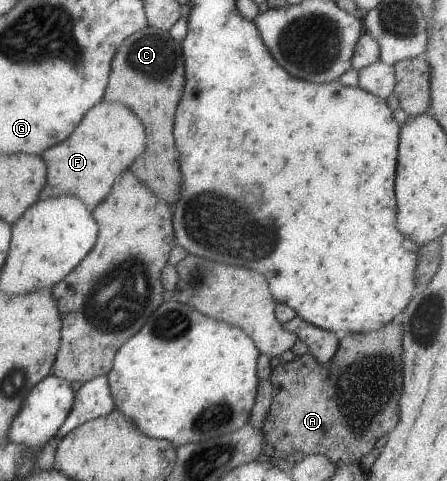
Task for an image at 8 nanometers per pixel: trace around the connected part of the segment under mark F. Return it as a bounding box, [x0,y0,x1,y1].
[39,102,145,212]

